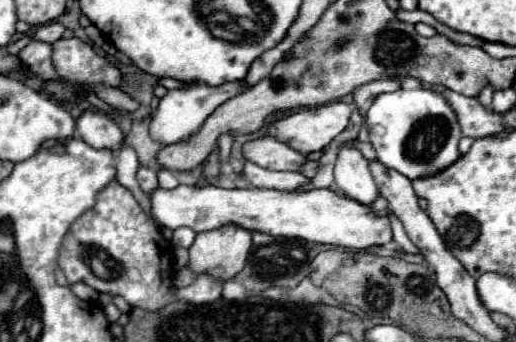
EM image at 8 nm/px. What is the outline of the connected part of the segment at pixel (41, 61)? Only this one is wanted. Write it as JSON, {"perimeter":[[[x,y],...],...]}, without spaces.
{"perimeter":[[[30,40],[18,54],[26,66],[30,66],[30,76],[40,76],[44,80],[54,80],[58,82],[60,76],[56,74],[52,66],[52,44],[40,42],[40,40]]]}

